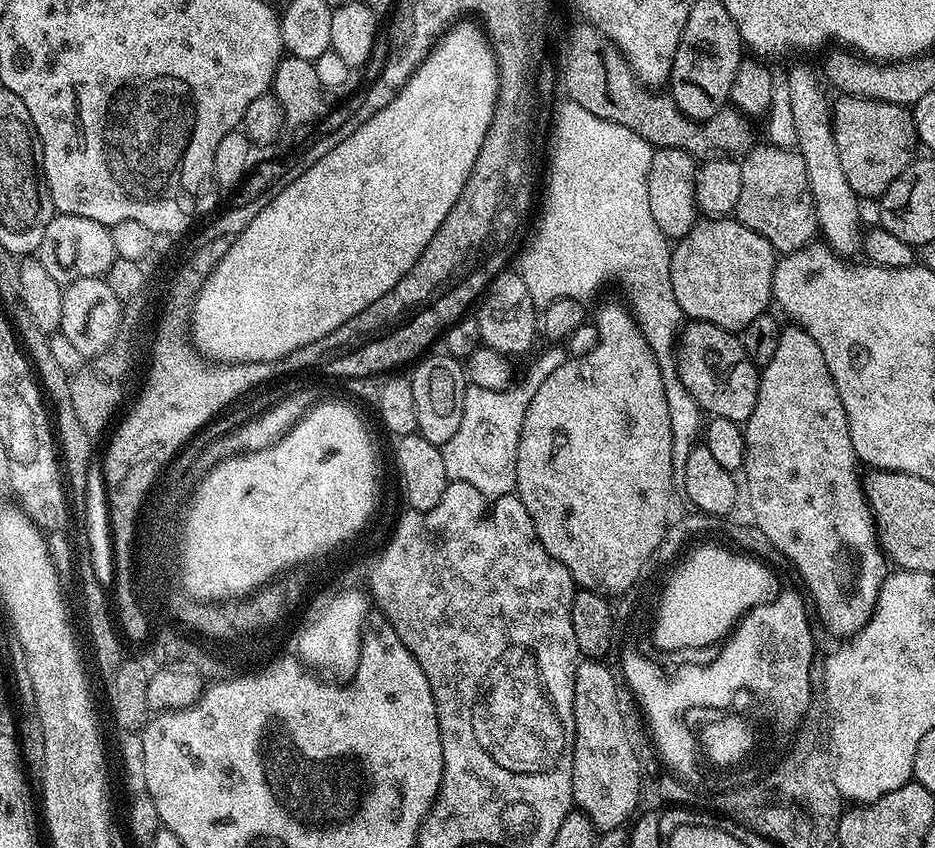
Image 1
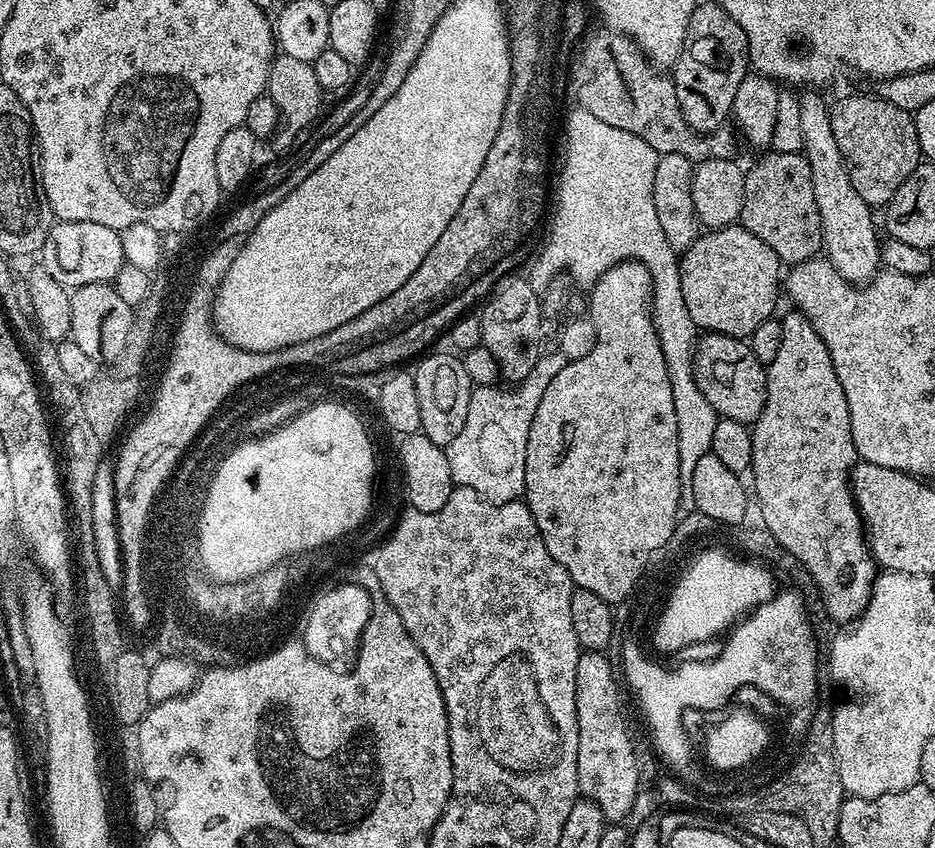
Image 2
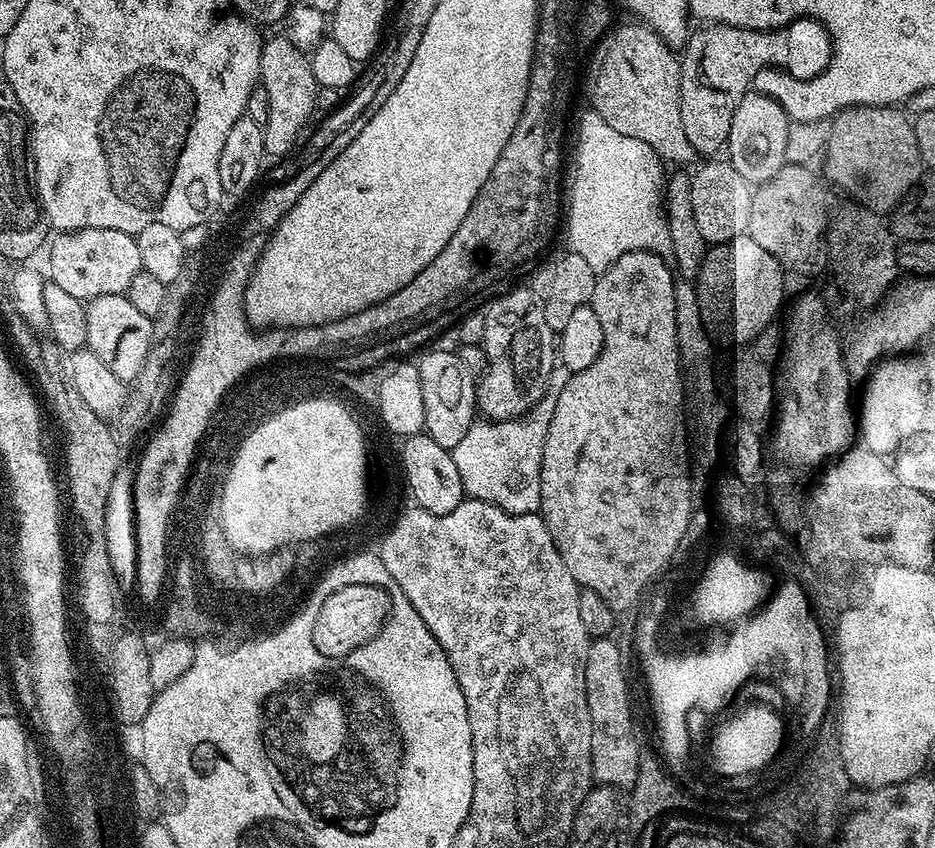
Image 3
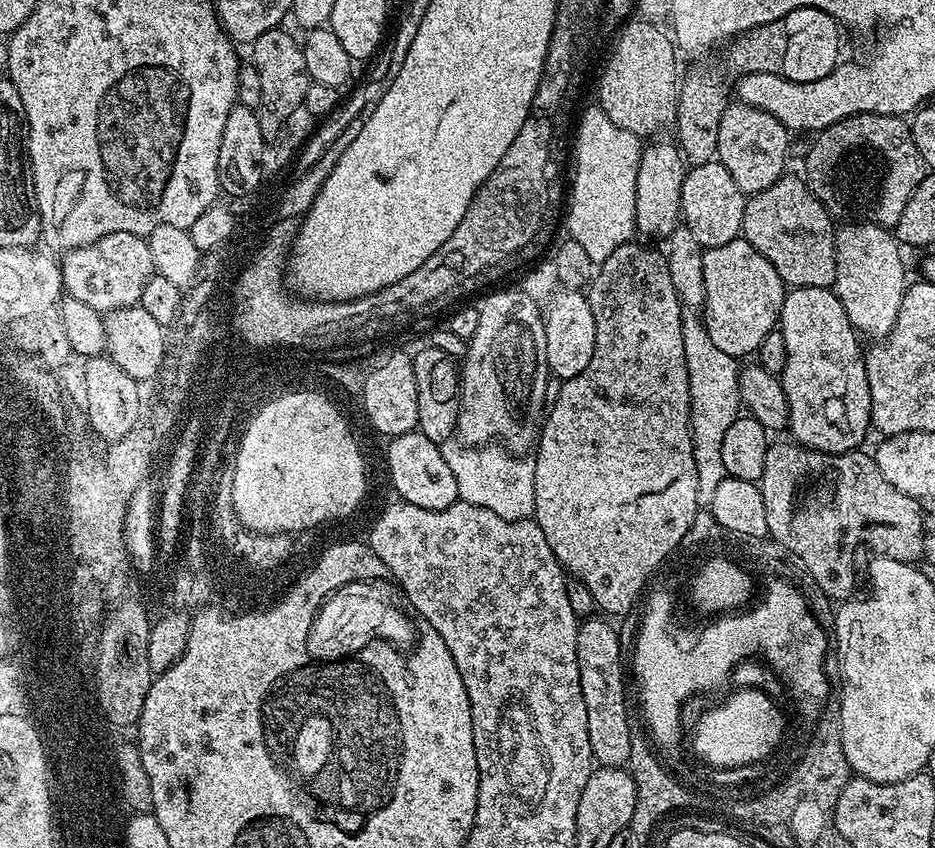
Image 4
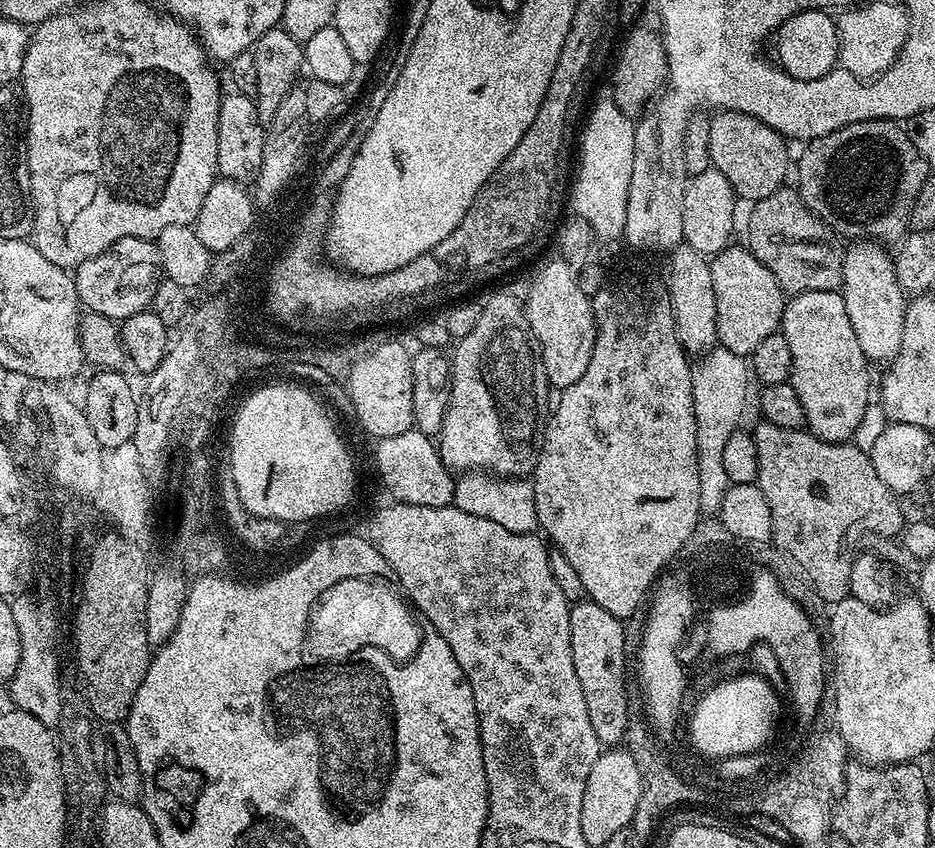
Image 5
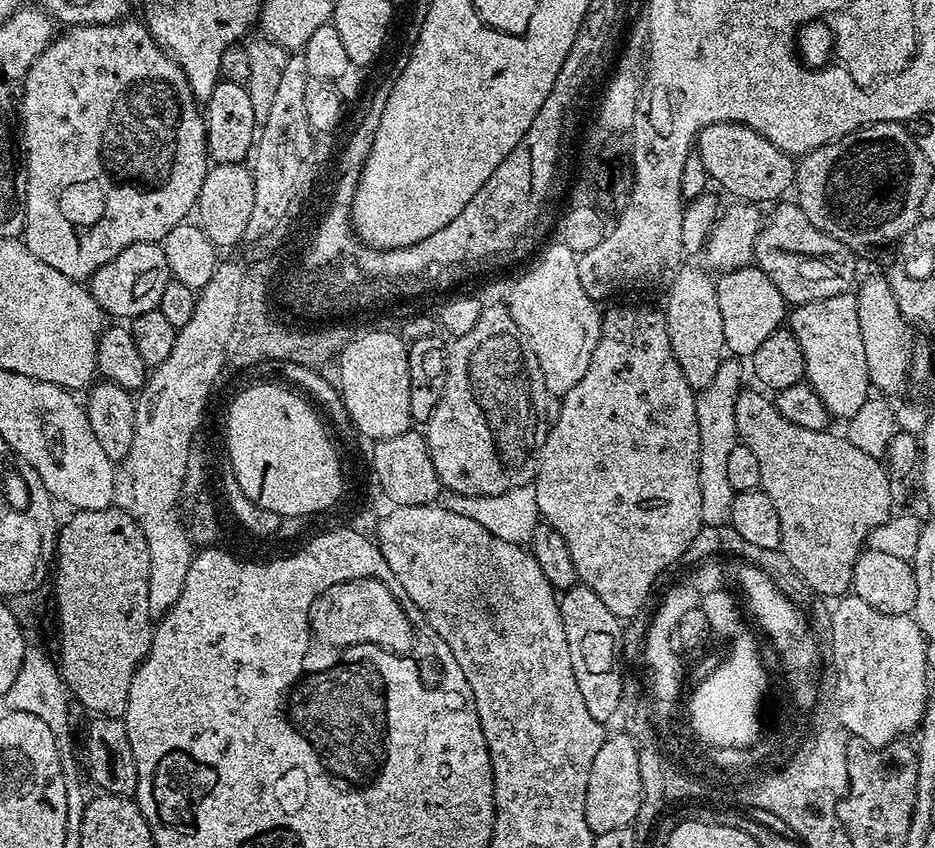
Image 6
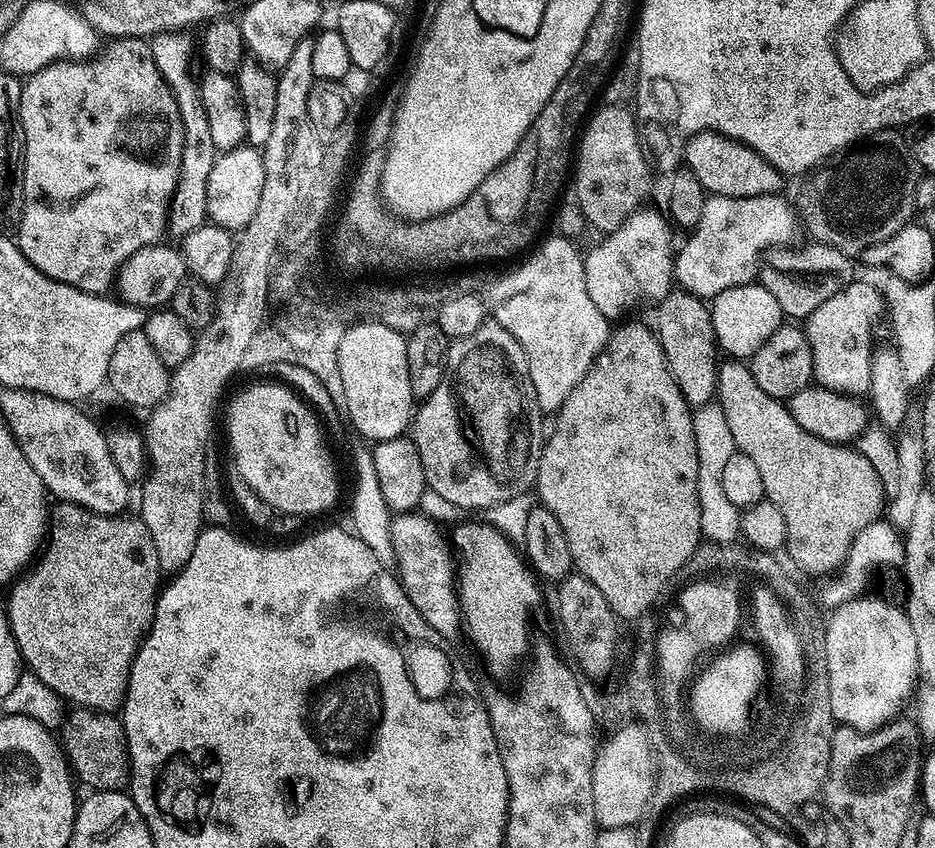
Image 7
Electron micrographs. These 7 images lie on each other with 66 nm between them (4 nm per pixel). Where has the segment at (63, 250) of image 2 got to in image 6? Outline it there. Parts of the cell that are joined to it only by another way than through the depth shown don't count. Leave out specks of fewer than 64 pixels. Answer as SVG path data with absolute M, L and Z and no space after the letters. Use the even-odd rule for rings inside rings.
M159 243L126 246L106 266L102 266L90 277L90 291L98 306L112 318L135 318L159 309L162 290L166 290L170 273L166 254Z

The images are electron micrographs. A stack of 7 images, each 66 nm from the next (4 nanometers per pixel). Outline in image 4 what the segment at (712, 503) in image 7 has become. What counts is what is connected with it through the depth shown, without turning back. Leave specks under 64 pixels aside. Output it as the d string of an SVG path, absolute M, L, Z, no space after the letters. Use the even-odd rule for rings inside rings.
M688 310L682 315L682 346L686 352L686 370L688 371L688 385L690 386L690 426L692 427L692 445L694 446L694 466L698 470L698 498L700 504L711 505L714 498L714 489L718 482L722 482L726 475L722 466L722 438L734 422L741 415L740 391L738 390L738 378L740 377L741 365L737 357L730 354L722 354L714 342L710 342L710 334L706 334L706 326L701 317L695 311Z

